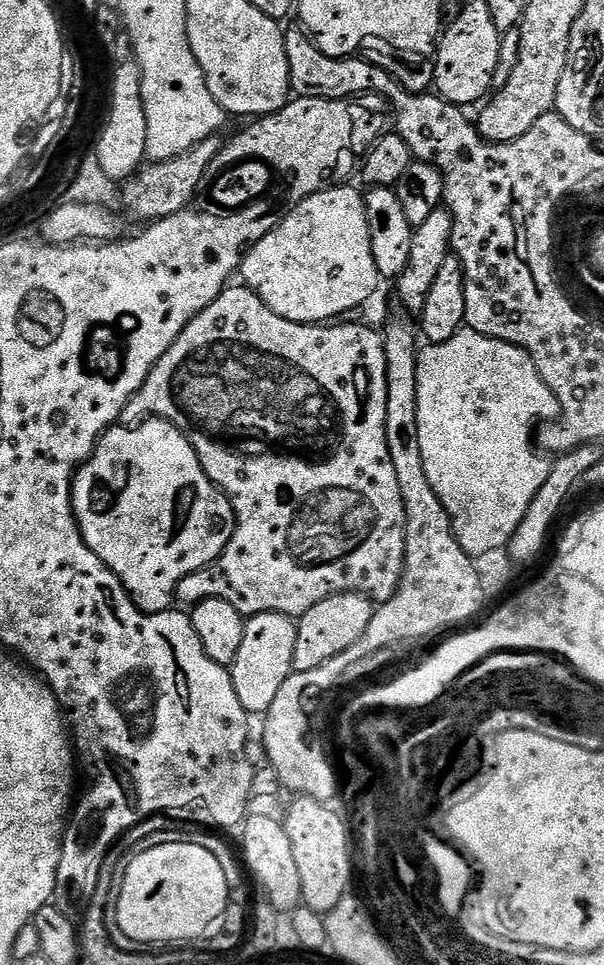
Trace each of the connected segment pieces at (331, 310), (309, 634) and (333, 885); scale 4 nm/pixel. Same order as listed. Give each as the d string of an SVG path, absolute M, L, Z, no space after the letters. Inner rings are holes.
M329 186L310 194L310 198L291 208L280 223L244 253L239 275L244 275L243 283L256 292L274 314L299 324L332 322L362 307L382 284L380 271L374 266L374 250L370 250L370 226L366 222L364 197L361 189L348 187Z
M340 592L318 602L318 606L310 606L310 610L299 617L296 626L293 669L297 672L314 670L330 662L330 658L350 650L350 646L354 646L354 642L366 634L366 626L370 626L373 611L373 601L367 596L361 596L359 592Z
M297 795L282 823L294 850L298 874L302 877L303 903L315 912L327 914L342 902L352 880L352 846L350 824L331 807L331 803L312 796Z

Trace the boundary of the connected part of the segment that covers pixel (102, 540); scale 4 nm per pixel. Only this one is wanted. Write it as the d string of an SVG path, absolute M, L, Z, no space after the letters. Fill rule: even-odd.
M159 418L146 420L135 426L113 426L100 437L96 443L96 449L76 469L76 474L72 477L72 512L76 515L76 524L80 527L86 546L90 546L90 550L94 550L94 554L98 554L100 561L120 579L136 607L141 608L143 612L169 611L176 600L178 582L198 570L208 567L215 560L219 560L236 529L236 515L232 504L221 492L218 485L206 474L206 470L188 437L185 436L181 428L174 426L169 420Z

